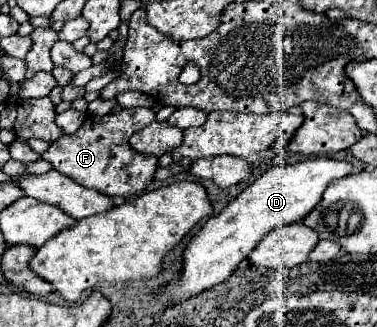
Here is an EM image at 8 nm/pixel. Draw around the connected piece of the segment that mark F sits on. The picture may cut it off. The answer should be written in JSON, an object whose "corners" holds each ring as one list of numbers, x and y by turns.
{"corners":[[147,107,121,109,119,113,109,113,103,117,89,115,75,135,63,135,45,153,43,159,49,161,57,171,69,175,77,183,97,189,109,197,137,197,153,181,159,167,159,159,153,155,141,155,129,147,129,137,155,121,155,111]]}

